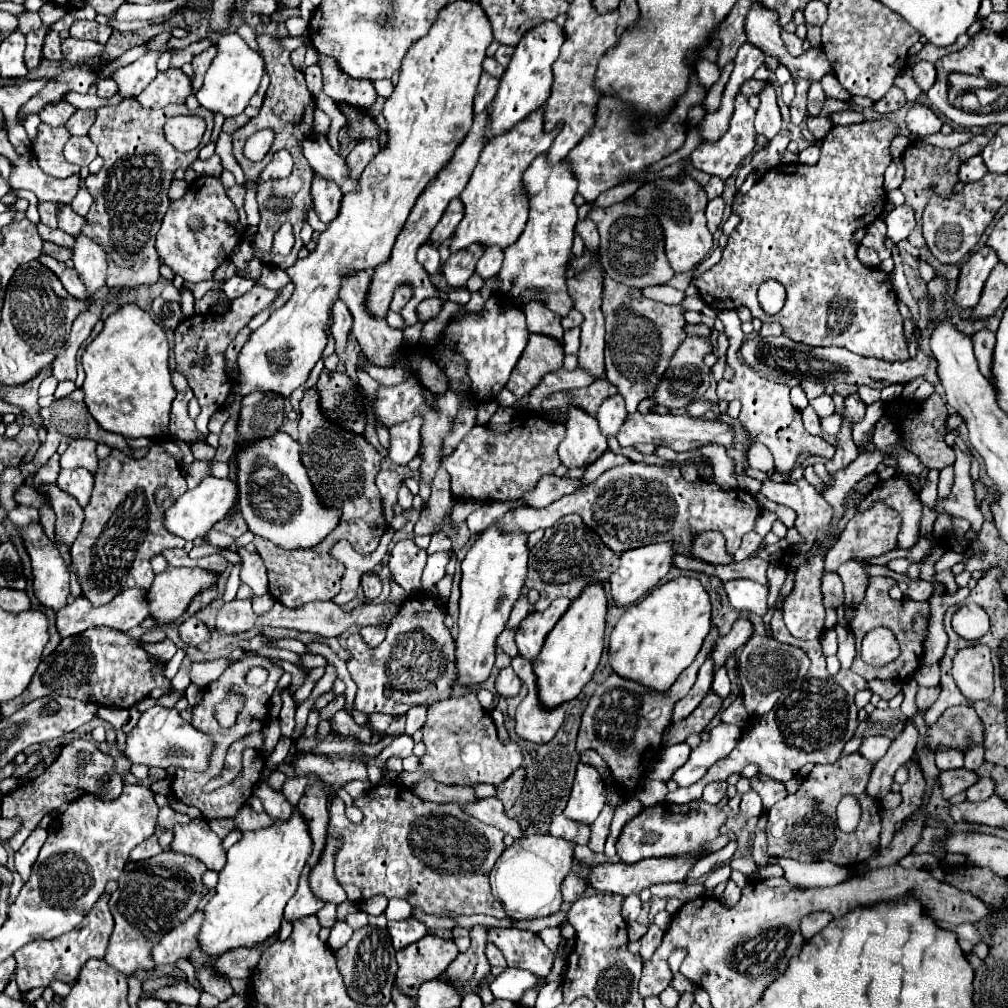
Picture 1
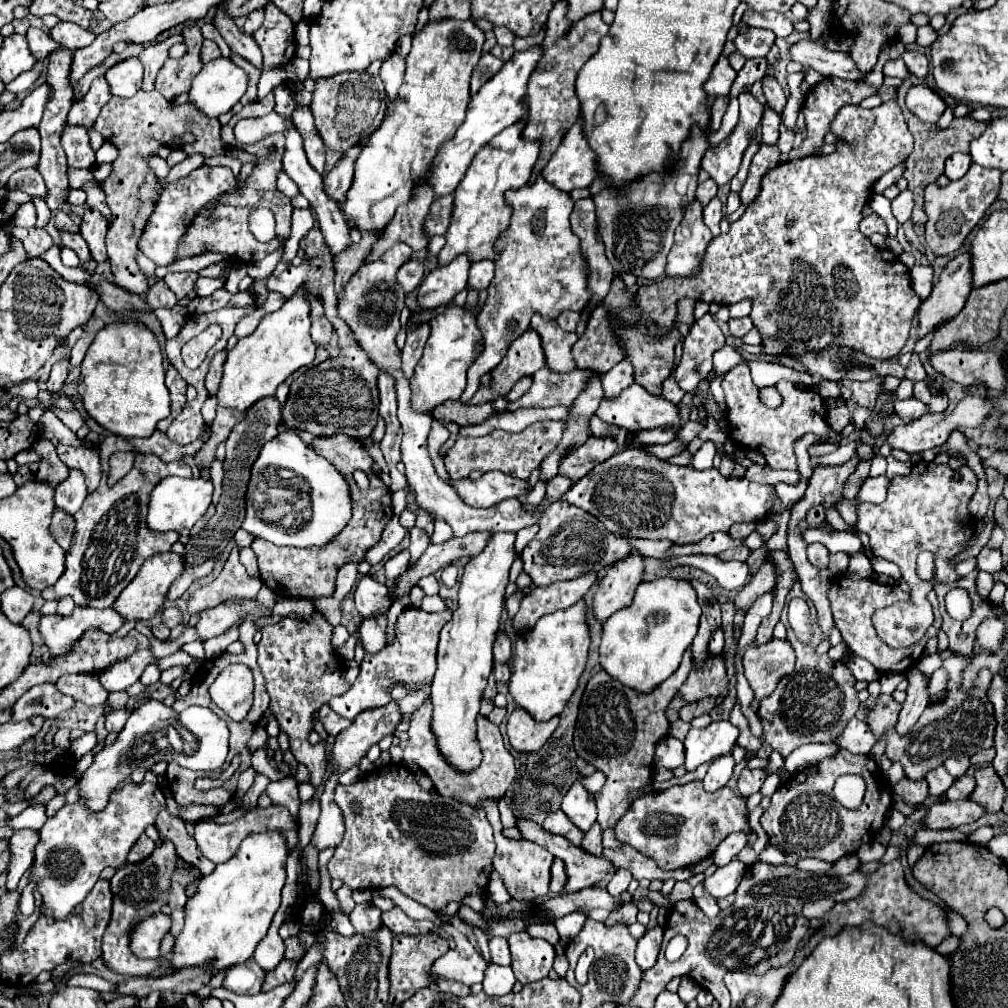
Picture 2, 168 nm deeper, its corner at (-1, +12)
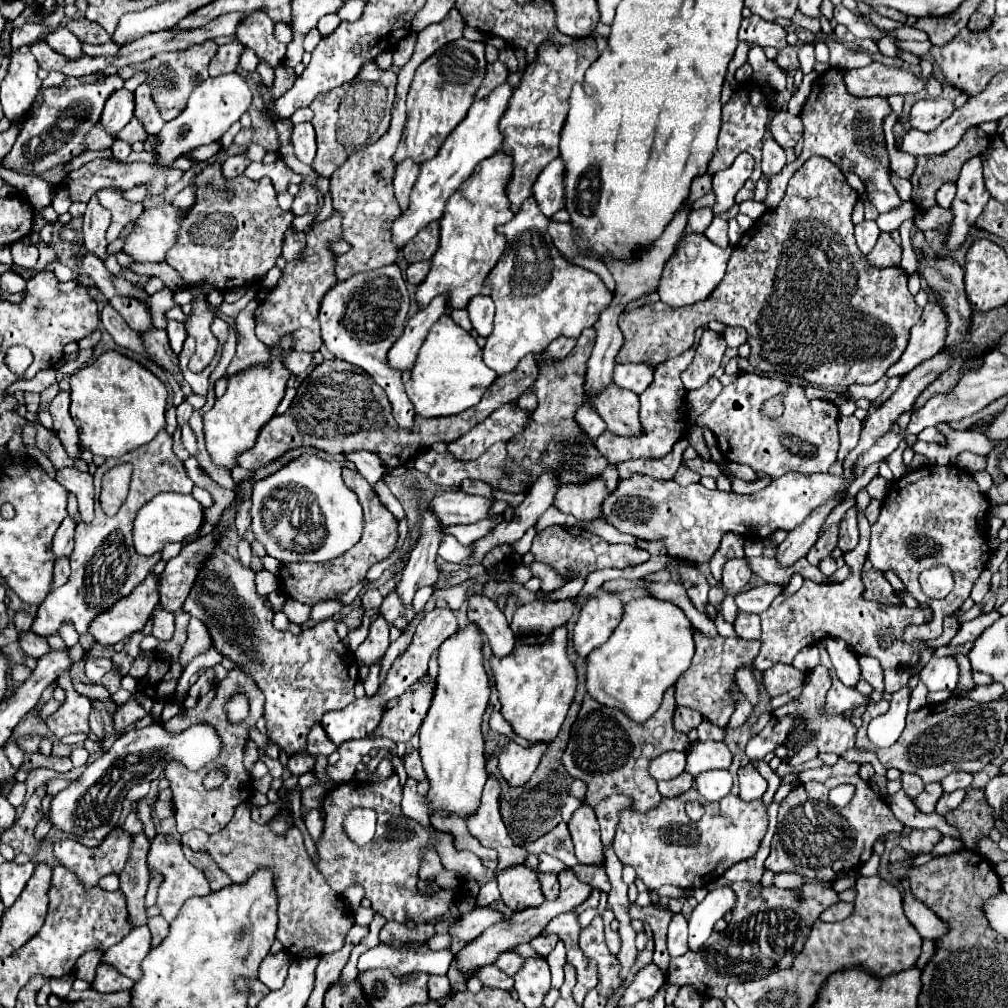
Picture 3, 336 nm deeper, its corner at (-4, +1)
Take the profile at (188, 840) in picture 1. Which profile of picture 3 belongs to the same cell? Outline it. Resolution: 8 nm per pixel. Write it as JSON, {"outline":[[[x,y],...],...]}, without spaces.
{"outline":[[[249,802],[239,805],[233,819],[219,833],[207,835],[203,831],[189,831],[183,835],[181,843],[195,849],[195,851],[211,853],[215,863],[233,879],[233,883],[245,883],[259,869],[269,869],[273,873],[273,887],[277,889],[277,915],[279,915],[279,925],[277,925],[275,937],[277,937],[277,941],[283,943],[283,949],[293,957],[321,957],[321,955],[339,951],[339,947],[345,943],[345,935],[355,925],[353,911],[343,903],[343,897],[339,893],[335,893],[327,885],[327,881],[323,881],[323,875],[315,869],[315,865],[303,845],[301,831],[297,827],[291,827],[287,837],[275,837],[267,829],[267,825],[259,825],[251,819],[251,804]]]}

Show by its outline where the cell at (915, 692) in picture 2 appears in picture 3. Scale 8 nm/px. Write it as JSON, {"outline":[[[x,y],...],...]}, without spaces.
{"outline":[[[937,657],[931,659],[923,671],[919,673],[921,681],[927,685],[929,691],[953,691],[957,685],[957,677],[959,677],[959,669],[957,669],[957,661],[955,657]]]}

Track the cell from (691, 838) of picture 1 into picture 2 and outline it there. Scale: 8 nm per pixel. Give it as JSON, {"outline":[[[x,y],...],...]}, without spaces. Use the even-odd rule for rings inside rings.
{"outline":[[[696,780],[634,800],[630,810],[616,822],[614,832],[620,842],[628,842],[638,852],[654,858],[660,868],[674,870],[708,858],[730,832],[750,832],[744,816],[746,800],[742,796],[736,796],[726,786],[716,792],[706,792],[702,788],[702,782]],[[712,822],[716,822],[716,828],[712,828]]]}

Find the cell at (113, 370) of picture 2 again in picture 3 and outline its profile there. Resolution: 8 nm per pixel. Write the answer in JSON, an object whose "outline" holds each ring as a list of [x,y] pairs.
{"outline":[[[107,351],[97,361],[85,369],[79,369],[71,377],[71,405],[69,413],[79,427],[79,445],[93,455],[101,457],[121,457],[131,449],[137,449],[149,443],[161,429],[165,429],[165,401],[167,389],[165,385],[143,365],[117,351]]]}

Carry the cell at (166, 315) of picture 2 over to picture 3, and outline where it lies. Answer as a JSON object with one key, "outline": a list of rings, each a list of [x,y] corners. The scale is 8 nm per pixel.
{"outline":[[[169,321],[167,325],[167,335],[169,335],[169,341],[171,341],[171,349],[175,353],[181,353],[181,347],[183,347],[183,341],[185,341],[185,327],[183,323],[179,321]]]}

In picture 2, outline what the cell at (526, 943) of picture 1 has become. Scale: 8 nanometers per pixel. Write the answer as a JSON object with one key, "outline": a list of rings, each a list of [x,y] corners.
{"outline":[[[514,932],[508,936],[512,970],[518,982],[528,984],[548,976],[552,970],[556,952],[550,942],[544,938],[532,938],[528,932]]]}

